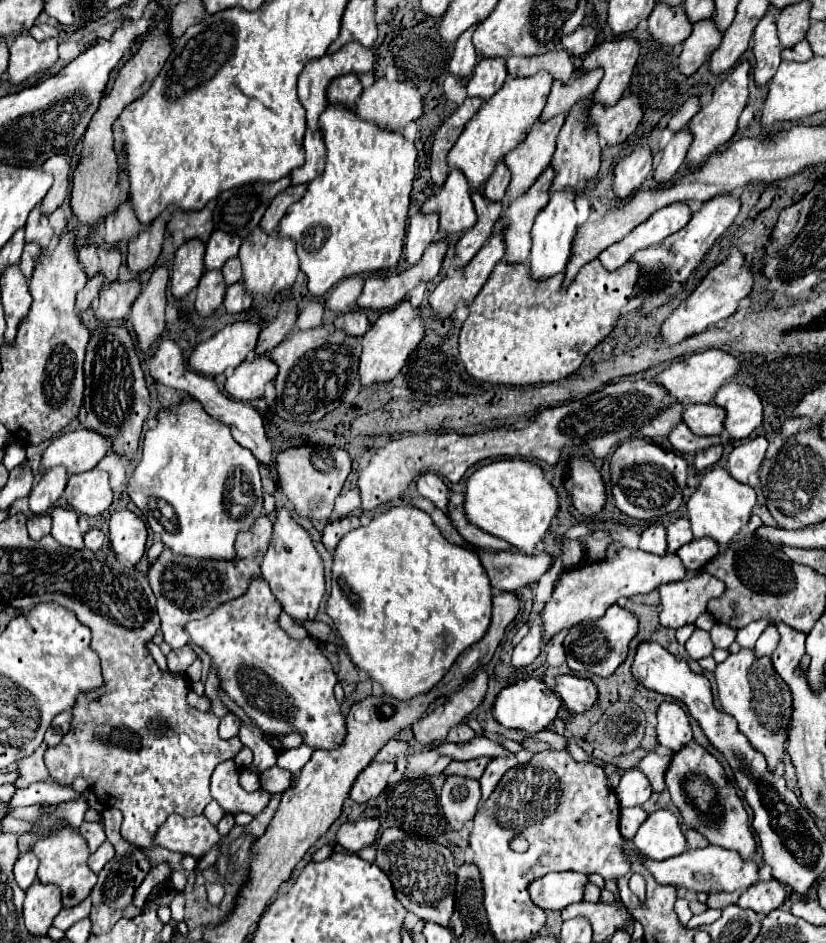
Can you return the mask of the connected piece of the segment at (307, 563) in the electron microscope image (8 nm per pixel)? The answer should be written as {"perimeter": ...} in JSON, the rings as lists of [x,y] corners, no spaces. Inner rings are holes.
{"perimeter":[[[285,507],[275,509],[273,519],[273,535],[269,541],[267,551],[261,557],[261,577],[269,583],[273,595],[283,605],[283,611],[295,621],[313,619],[319,603],[325,595],[325,575],[323,575],[323,561],[313,547],[309,533],[289,515]]]}

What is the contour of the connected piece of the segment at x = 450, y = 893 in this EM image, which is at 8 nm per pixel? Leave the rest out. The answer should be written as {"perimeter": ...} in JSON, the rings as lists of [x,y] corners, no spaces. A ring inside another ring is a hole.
{"perimeter":[[[385,829],[377,839],[377,859],[375,863],[389,875],[395,897],[401,905],[415,913],[419,919],[439,923],[449,927],[455,905],[455,871],[457,865],[447,847],[439,845],[433,839],[423,839],[403,829]]]}

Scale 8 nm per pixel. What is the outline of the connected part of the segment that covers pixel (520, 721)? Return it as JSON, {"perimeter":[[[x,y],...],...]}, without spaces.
{"perimeter":[[[521,679],[503,687],[493,703],[493,717],[507,729],[525,729],[529,733],[539,733],[543,727],[551,725],[557,717],[561,699],[539,679]]]}

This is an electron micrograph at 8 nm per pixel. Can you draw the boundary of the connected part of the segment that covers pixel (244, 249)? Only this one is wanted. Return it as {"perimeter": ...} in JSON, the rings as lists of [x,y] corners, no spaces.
{"perimeter":[[[259,225],[253,229],[253,233],[247,235],[239,249],[239,259],[243,263],[243,285],[249,293],[257,293],[263,297],[277,295],[279,291],[289,289],[295,283],[295,277],[299,273],[299,259],[295,253],[295,241],[291,237],[283,237],[277,231],[265,233]]]}

